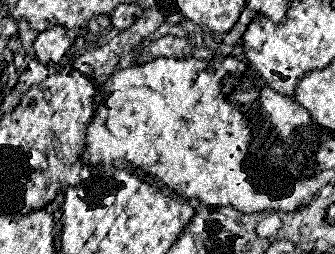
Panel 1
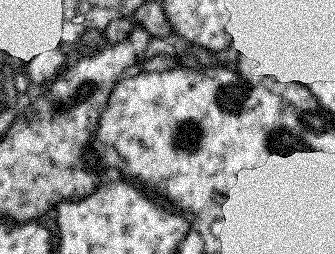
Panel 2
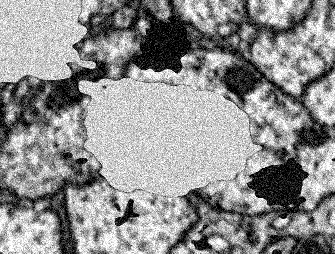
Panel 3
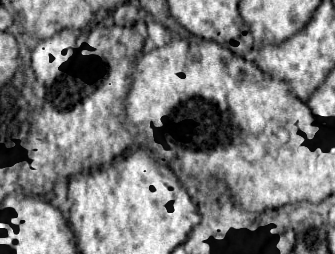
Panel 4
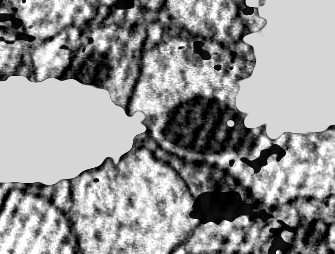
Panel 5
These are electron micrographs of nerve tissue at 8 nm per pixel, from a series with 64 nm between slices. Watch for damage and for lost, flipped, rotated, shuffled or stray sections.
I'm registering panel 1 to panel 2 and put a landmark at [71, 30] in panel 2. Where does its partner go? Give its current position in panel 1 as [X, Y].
[77, 15]

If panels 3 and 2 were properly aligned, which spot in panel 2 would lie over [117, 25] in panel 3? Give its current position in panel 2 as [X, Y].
[111, 40]

